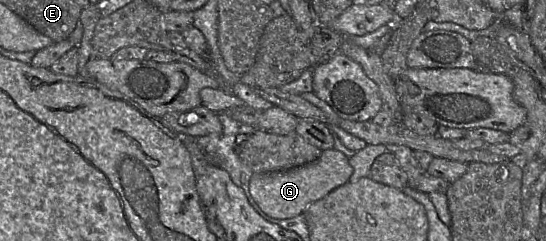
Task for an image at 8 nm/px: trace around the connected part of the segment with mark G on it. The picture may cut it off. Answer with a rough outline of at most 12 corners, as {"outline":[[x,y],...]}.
{"outline":[[336,149],[314,162],[253,174],[249,192],[274,219],[302,214],[346,184]]}

